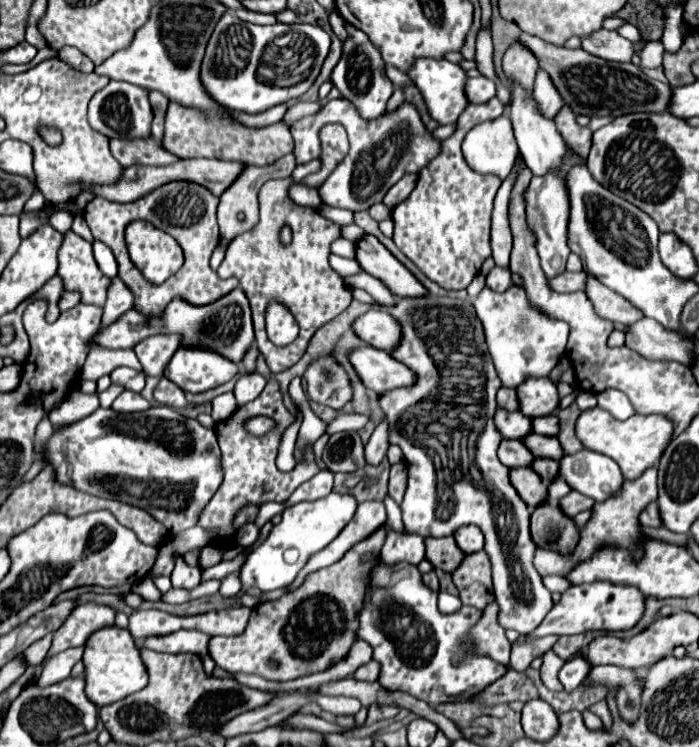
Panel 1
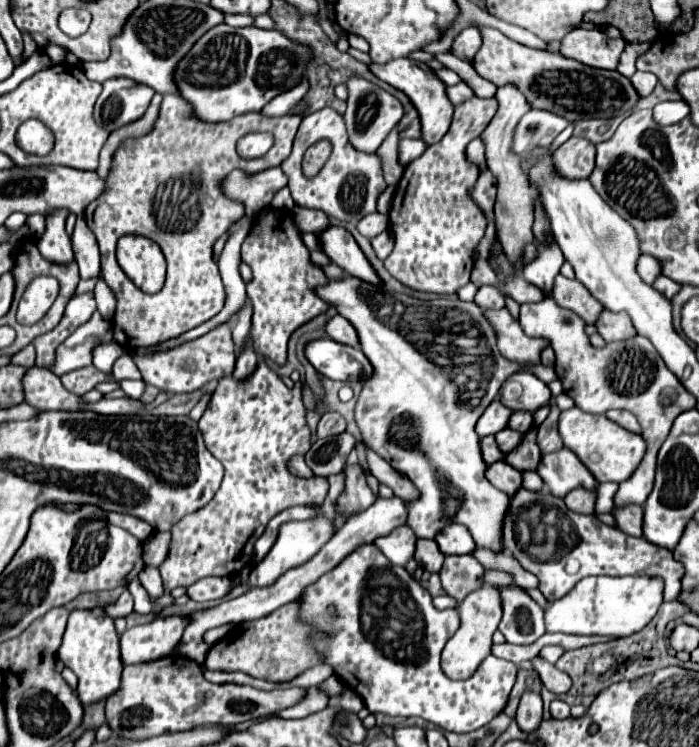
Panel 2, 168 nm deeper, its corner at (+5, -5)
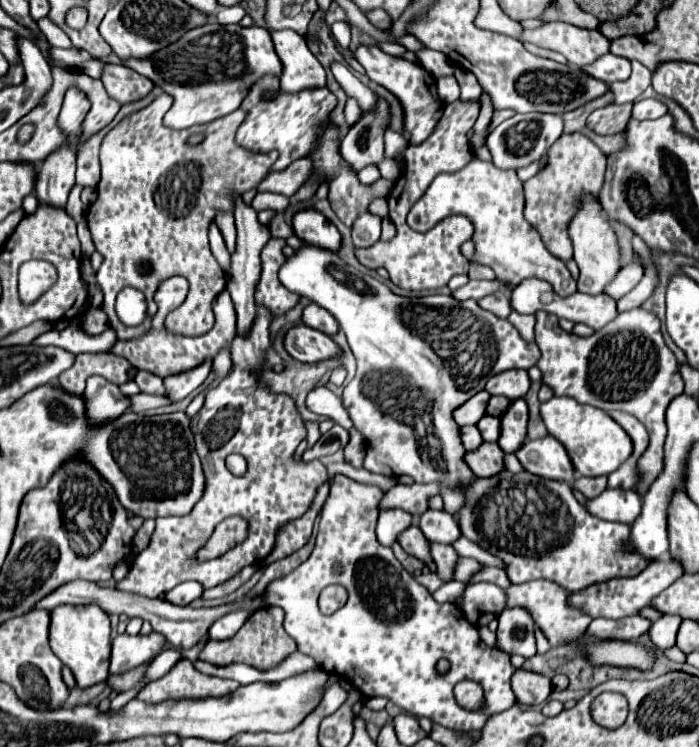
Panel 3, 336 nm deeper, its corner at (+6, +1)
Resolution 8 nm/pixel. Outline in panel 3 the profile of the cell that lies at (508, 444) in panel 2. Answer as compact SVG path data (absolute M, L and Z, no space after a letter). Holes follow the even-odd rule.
M485 415L485 417L481 419L481 423L477 423L477 427L479 427L483 439L489 441L489 443L495 443L495 441L499 439L499 435L501 435L501 421L499 421L497 417Z

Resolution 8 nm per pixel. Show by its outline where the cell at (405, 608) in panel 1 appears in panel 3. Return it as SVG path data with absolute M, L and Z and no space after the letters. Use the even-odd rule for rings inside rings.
M335 475L331 479L331 491L327 497L329 501L325 501L321 511L319 535L311 557L289 575L269 583L267 605L277 605L285 611L285 631L295 639L301 653L313 657L323 671L343 677L365 699L385 697L403 711L415 717L429 717L433 723L439 723L447 729L479 731L491 715L513 707L515 697L511 689L511 677L517 669L511 665L509 655L499 649L485 647L477 627L467 623L463 611L455 603L437 603L431 593L405 571L405 567L395 559L393 551L377 541L375 523L381 495L383 491L379 487L357 483L345 475ZM333 583L343 585L349 593L349 599L333 615L323 615L319 611L317 599L323 587ZM439 659L447 659L451 663L451 671L439 673ZM463 679L475 681L483 687L485 701L481 709L467 711L455 701L453 687Z

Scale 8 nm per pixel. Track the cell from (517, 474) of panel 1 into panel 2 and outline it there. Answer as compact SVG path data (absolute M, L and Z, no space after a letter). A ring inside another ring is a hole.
M496 461L494 465L486 467L486 477L490 479L490 483L494 487L498 487L500 491L504 491L506 495L514 495L520 485L522 485L522 477L520 471L514 469L512 465L506 465L506 461Z

